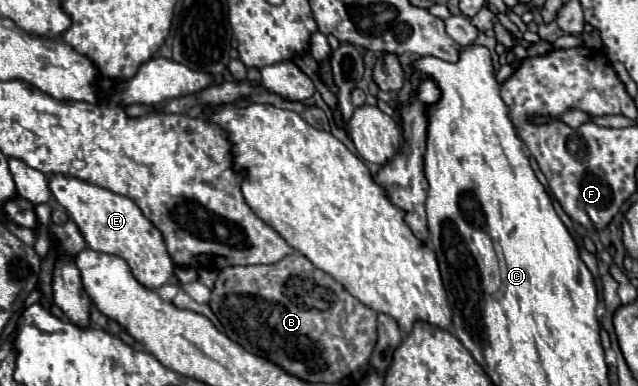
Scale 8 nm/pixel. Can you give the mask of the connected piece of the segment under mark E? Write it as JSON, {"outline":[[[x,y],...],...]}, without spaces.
{"outline":[[[59,173],[49,175],[49,189],[57,199],[57,203],[65,207],[71,219],[77,223],[79,231],[83,233],[87,245],[93,251],[123,257],[131,267],[135,279],[147,289],[157,289],[165,283],[177,283],[173,275],[173,261],[169,259],[159,229],[149,219],[143,217],[141,209],[129,197],[111,193],[97,185],[85,183],[77,177],[59,175]]]}

